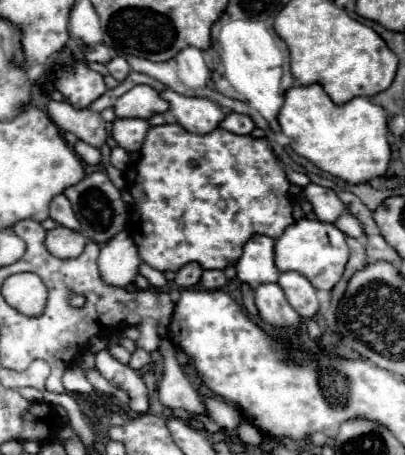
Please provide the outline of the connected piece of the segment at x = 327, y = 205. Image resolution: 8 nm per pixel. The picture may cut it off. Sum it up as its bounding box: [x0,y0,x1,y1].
[304,184,346,222]

